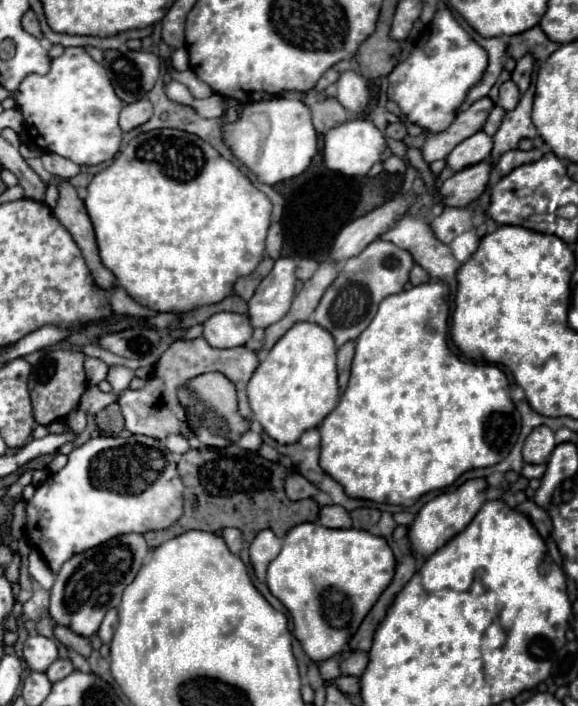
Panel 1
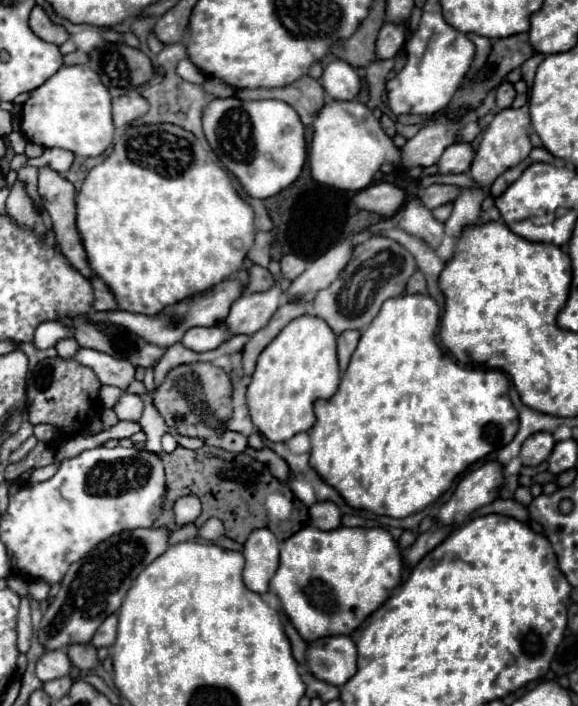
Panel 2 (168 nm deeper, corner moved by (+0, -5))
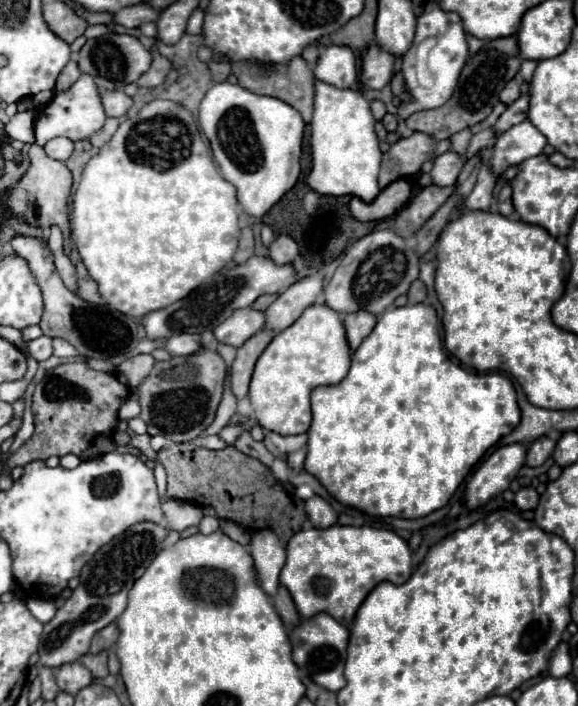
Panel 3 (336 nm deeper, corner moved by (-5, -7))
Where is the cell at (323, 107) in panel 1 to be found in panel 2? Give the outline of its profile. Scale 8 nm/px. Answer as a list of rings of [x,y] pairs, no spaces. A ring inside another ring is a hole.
[[[300,77],[296,83],[286,85],[286,87],[278,87],[278,89],[238,89],[236,95],[240,99],[248,99],[248,101],[256,101],[256,99],[278,99],[284,101],[288,105],[294,107],[294,111],[300,115],[300,121],[304,125],[310,125],[316,117],[316,113],[320,111],[320,107],[324,105],[324,89],[322,85],[312,79],[312,77]]]

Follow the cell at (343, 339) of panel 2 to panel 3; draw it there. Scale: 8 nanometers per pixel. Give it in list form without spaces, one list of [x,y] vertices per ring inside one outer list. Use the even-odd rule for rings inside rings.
[[[349,313],[343,317],[347,343],[351,351],[355,351],[361,345],[361,341],[373,331],[375,323],[377,323],[377,317],[373,317],[371,313]]]

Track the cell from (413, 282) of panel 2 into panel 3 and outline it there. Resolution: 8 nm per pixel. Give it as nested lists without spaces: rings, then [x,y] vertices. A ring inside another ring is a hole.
[[[417,279],[417,281],[411,285],[407,297],[409,297],[409,303],[421,303],[421,301],[425,301],[425,285]]]

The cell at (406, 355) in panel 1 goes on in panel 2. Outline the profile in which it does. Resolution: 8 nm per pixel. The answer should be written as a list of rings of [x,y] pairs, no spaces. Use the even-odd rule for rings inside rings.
[[[402,295],[402,297],[388,299],[382,305],[380,313],[374,317],[374,321],[368,325],[368,329],[362,331],[360,343],[350,359],[346,373],[342,375],[338,391],[328,401],[318,399],[314,403],[316,423],[312,431],[308,431],[310,441],[312,441],[310,467],[322,477],[324,483],[334,487],[344,497],[344,501],[354,509],[366,509],[376,515],[390,515],[390,517],[408,517],[408,515],[420,513],[424,507],[434,503],[444,491],[448,491],[462,471],[466,471],[472,463],[484,459],[492,451],[508,445],[518,431],[518,413],[512,407],[510,397],[508,397],[508,377],[497,369],[462,367],[444,355],[436,343],[438,319],[440,319],[440,307],[430,295]]]

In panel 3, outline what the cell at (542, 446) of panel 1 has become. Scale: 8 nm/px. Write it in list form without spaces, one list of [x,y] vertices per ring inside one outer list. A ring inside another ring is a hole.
[[[539,437],[537,441],[533,441],[533,445],[529,445],[527,449],[527,465],[529,467],[539,467],[543,465],[551,453],[555,449],[555,441],[549,437]]]

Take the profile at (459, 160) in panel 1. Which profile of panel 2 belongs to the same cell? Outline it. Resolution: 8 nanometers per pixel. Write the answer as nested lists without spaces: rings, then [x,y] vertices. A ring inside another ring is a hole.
[[[454,143],[446,147],[438,161],[438,173],[448,175],[448,173],[464,173],[470,169],[474,159],[474,149],[470,143]]]

